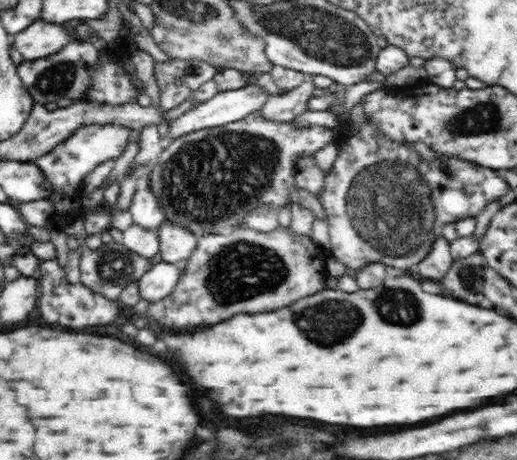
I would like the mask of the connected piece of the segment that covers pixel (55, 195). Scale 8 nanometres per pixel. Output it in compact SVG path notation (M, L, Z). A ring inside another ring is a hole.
M112 124L85 126L56 145L50 153L36 159L35 165L41 170L42 178L45 178L47 194L44 201L50 201L52 205L52 215L48 221L50 231L66 235L70 227L78 227L78 223L82 223L83 216L87 214L86 199L90 199L90 195L84 195L84 177L88 177L88 173L94 171L99 163L118 159L128 145L130 133L130 129Z

